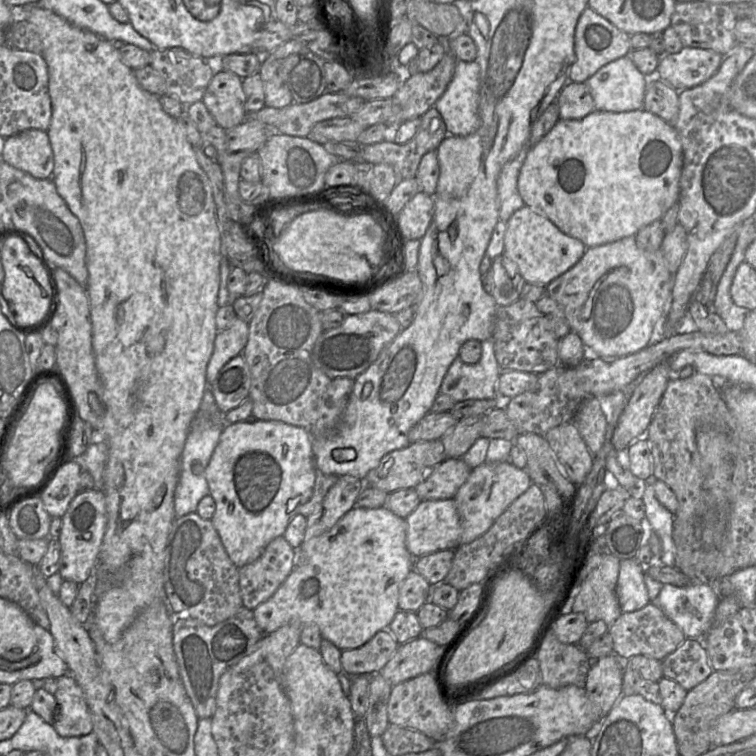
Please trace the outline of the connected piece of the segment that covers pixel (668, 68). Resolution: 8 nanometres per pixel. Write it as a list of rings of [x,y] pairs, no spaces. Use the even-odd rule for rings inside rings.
[[[684,46],[679,52],[660,58],[655,78],[677,91],[692,88],[710,79],[724,56],[708,49]]]

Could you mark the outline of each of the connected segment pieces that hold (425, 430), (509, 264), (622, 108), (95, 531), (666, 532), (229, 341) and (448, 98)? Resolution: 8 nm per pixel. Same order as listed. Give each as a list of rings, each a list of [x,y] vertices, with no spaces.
[[[451,412],[428,413],[408,433],[410,444],[423,441],[439,440],[457,423],[458,419]]]
[[[502,254],[494,258],[492,267],[494,277],[494,297],[498,306],[508,306],[521,298],[526,283],[517,263]]]
[[[626,55],[600,68],[585,83],[593,97],[595,110],[627,112],[643,108],[648,82],[649,78],[639,71],[630,55]]]
[[[92,489],[79,492],[70,502],[61,521],[58,538],[60,542],[59,574],[64,580],[75,582],[78,585],[86,581],[93,581],[107,527],[107,510],[103,491]]]
[[[651,481],[641,483],[641,498],[645,505],[645,518],[661,540],[661,563],[674,566],[676,560],[676,548],[672,538],[674,514],[657,500]]]
[[[236,317],[230,327],[218,331],[213,353],[206,369],[206,381],[210,385],[222,367],[232,358],[243,353],[248,340],[249,325]]]
[[[457,60],[453,77],[434,106],[441,114],[447,128],[447,135],[467,136],[480,126],[480,65],[476,60]]]

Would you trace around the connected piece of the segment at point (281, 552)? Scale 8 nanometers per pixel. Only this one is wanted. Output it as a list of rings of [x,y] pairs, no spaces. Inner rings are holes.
[[[284,538],[273,539],[254,562],[239,568],[243,606],[254,610],[267,601],[295,567],[296,549]]]

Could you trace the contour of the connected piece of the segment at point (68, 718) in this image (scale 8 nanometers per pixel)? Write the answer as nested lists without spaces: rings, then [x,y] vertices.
[[[70,674],[58,678],[53,726],[62,737],[85,736],[93,731],[92,714],[81,687]]]

